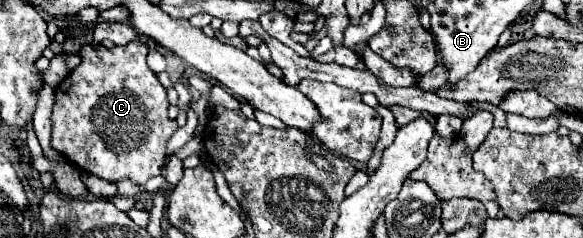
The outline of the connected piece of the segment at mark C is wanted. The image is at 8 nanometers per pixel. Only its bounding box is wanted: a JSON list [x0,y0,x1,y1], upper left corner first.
[51,40,177,184]

